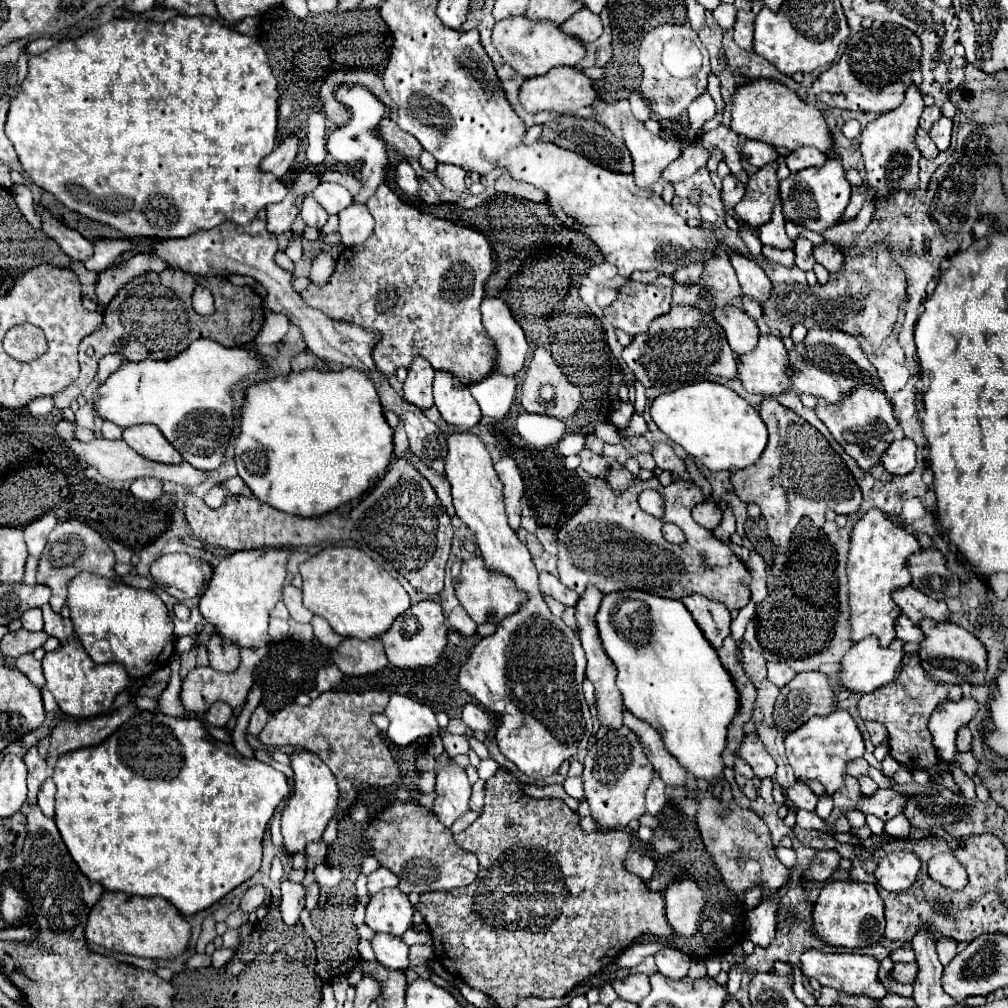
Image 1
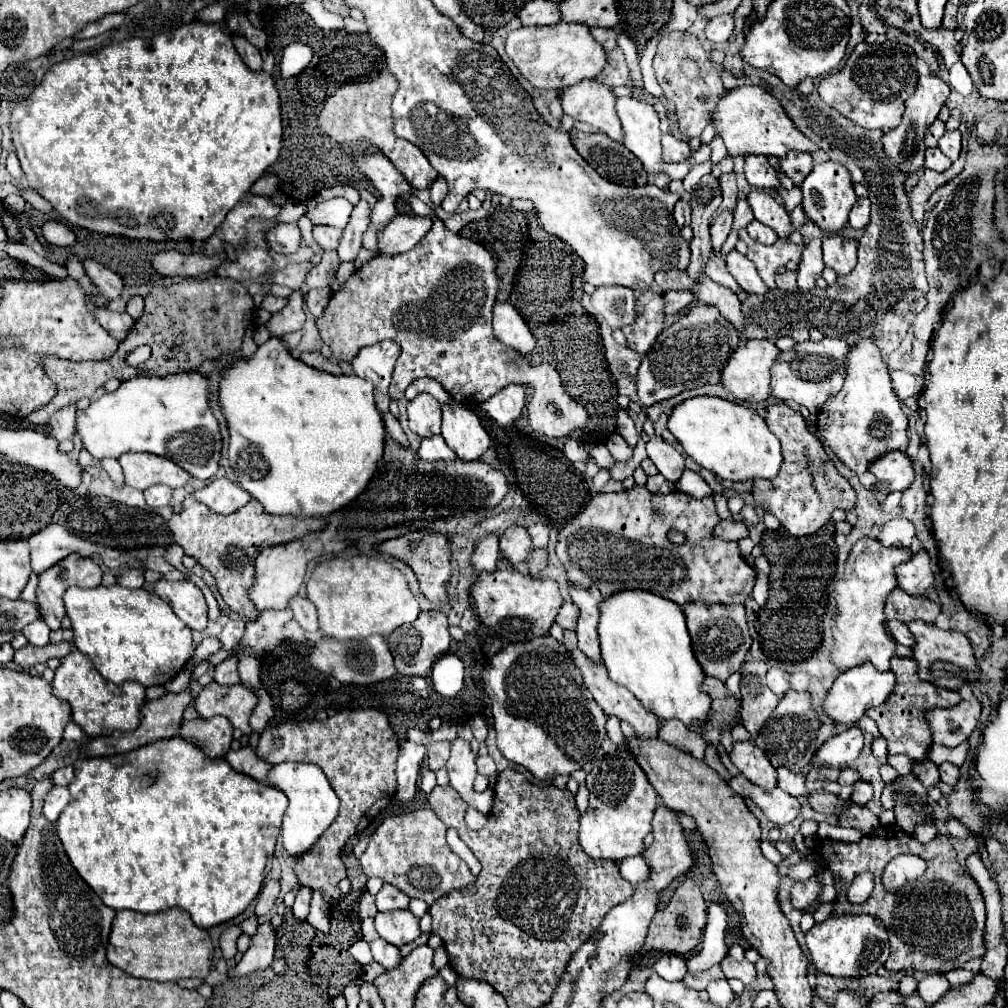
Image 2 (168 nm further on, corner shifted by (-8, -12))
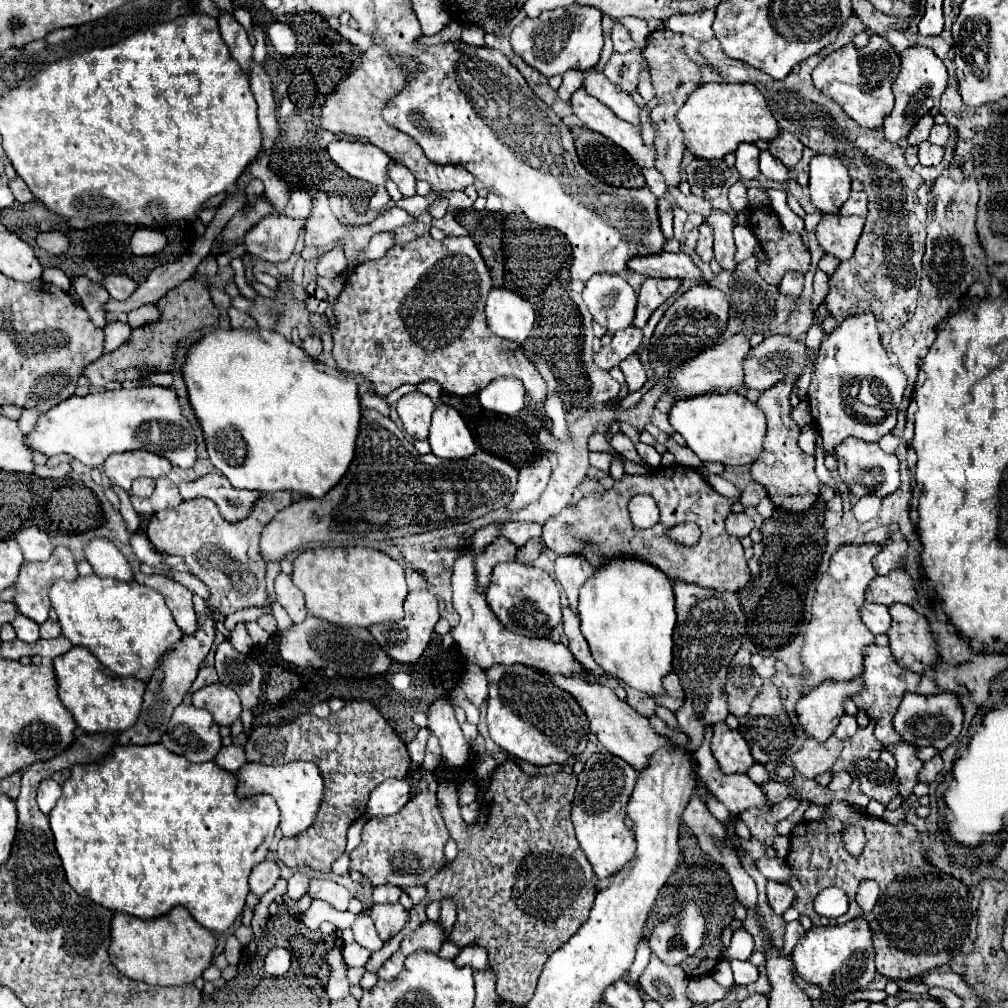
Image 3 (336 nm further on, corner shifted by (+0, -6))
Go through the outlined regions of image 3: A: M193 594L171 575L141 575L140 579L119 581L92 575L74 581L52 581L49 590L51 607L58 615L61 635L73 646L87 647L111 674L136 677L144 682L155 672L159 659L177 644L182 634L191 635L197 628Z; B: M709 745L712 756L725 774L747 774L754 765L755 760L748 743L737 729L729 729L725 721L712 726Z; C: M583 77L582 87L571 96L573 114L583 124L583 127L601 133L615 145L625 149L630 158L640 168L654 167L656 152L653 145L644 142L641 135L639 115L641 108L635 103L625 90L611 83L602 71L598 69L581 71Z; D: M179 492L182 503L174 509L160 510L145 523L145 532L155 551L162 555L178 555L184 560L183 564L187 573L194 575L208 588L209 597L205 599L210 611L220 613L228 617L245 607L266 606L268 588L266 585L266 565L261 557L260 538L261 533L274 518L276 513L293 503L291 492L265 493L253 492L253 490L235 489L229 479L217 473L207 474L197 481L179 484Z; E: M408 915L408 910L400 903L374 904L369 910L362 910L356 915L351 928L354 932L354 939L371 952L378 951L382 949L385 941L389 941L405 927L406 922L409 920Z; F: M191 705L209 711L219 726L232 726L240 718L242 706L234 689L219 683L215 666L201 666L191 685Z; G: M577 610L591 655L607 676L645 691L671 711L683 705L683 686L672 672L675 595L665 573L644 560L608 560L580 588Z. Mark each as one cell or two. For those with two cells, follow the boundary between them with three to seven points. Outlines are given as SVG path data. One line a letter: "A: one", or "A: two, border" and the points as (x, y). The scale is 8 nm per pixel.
A: two, border (139, 579), (163, 597), (165, 605), (173, 617), (173, 621), (183, 633)
B: one
C: two, border (581, 88), (603, 102), (617, 116), (640, 128)
D: two, border (263, 494), (252, 510), (237, 522), (227, 520), (208, 497), (195, 496), (183, 500)
E: two, border (369, 910), (368, 914), (373, 921), (377, 934), (384, 942)
F: two, border (218, 682), (201, 686), (191, 694)
G: two, border (671, 672), (662, 679), (663, 690), (653, 696)

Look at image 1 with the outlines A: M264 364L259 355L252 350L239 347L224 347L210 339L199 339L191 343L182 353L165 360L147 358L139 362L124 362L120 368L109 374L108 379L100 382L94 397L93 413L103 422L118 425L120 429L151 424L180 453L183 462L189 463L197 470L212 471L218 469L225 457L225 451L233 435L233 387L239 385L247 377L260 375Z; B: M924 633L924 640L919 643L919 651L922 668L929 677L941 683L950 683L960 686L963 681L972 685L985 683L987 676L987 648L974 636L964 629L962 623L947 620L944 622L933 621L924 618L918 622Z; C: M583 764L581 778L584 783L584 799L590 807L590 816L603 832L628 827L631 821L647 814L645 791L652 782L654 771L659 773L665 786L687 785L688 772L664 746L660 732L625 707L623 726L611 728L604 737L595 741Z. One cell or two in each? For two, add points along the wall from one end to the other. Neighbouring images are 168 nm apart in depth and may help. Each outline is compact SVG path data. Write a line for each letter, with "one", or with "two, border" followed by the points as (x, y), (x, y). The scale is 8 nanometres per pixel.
A: one
B: one
C: two, border (623, 726), (631, 730), (643, 744), (643, 753), (654, 770)

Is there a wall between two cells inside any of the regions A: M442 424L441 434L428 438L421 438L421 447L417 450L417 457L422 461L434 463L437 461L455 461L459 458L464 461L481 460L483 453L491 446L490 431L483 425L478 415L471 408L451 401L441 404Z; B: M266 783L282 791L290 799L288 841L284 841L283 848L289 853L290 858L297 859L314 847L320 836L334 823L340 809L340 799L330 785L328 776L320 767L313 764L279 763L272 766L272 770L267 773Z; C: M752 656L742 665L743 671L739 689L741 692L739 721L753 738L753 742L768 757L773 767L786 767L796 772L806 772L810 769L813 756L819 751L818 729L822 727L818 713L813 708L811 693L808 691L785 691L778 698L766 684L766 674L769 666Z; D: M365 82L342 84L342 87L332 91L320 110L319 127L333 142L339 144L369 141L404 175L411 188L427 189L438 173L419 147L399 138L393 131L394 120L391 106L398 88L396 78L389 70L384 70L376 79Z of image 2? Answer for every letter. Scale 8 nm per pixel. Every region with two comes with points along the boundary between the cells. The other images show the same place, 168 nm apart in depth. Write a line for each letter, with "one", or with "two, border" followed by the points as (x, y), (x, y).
A: two, border (441, 434), (444, 442), (457, 457)
B: one
C: two, border (779, 698), (771, 715), (753, 738)
D: one

